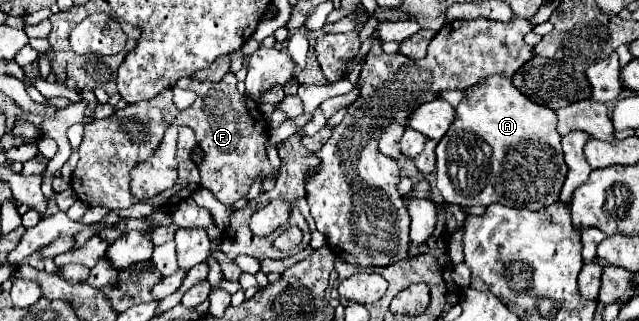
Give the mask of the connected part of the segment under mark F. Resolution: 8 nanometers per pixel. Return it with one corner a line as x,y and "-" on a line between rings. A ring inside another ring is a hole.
226,74
220,82
198,82
194,78
181,78
178,88
188,88
196,92
196,102
182,110
174,122
178,126
190,126
196,132
198,146
204,152
204,162
198,164
202,186
208,188
222,204
234,204
238,198
246,196
256,180
278,178
266,148
266,120
258,112
258,104
236,88
236,76

